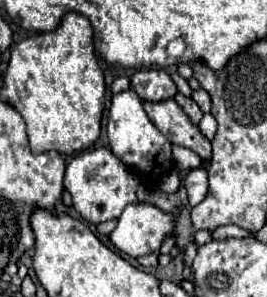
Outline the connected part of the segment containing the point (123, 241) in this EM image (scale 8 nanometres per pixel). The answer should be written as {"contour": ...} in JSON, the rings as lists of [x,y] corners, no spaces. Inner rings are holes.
{"contour":[[[130,205],[118,217],[116,229],[110,233],[112,245],[130,255],[140,257],[156,253],[162,245],[162,239],[174,229],[174,217],[162,213],[152,205]]]}

